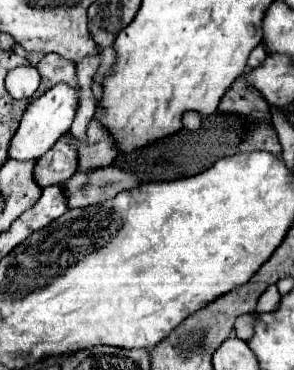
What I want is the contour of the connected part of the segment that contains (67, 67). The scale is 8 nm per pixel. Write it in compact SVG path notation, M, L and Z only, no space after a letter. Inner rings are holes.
M46 54L38 64L36 70L42 74L42 84L36 90L36 94L32 98L42 96L46 90L50 90L52 86L64 82L68 86L77 87L78 80L76 80L76 68L74 62L58 56L58 54Z

